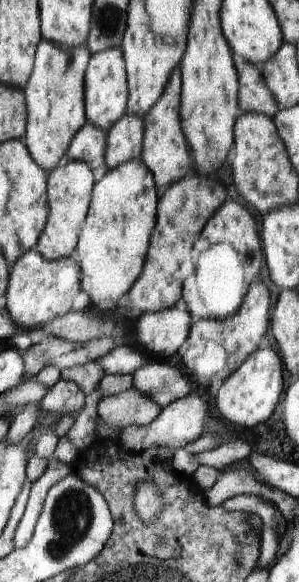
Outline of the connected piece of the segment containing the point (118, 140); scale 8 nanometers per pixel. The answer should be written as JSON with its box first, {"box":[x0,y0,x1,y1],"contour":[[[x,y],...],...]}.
{"box":[105,115,143,170],"contour":[[[124,115],[107,132],[105,163],[112,170],[125,162],[140,158],[143,147],[143,119]]]}

